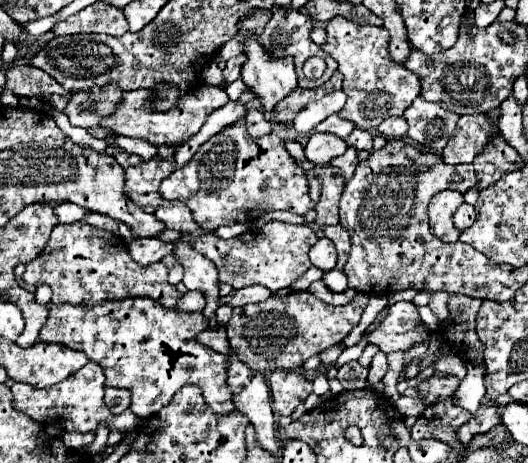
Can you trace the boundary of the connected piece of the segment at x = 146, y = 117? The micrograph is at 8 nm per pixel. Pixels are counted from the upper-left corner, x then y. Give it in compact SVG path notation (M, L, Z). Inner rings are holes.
M204 84L204 86L192 88L190 92L180 96L180 102L176 102L176 106L172 106L172 110L166 110L166 112L152 110L152 100L154 100L152 90L124 92L120 106L108 118L104 118L102 128L108 128L108 130L122 134L122 136L142 138L142 140L148 140L156 146L160 146L160 144L180 146L182 142L186 142L190 136L194 136L200 130L200 126L206 122L210 112L218 110L220 106L224 106L228 102L228 94L224 88Z

